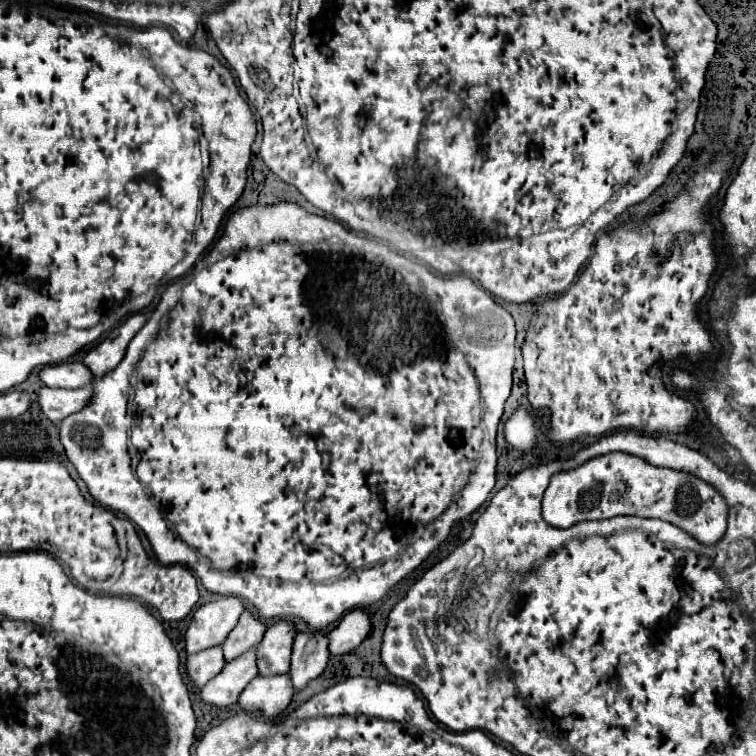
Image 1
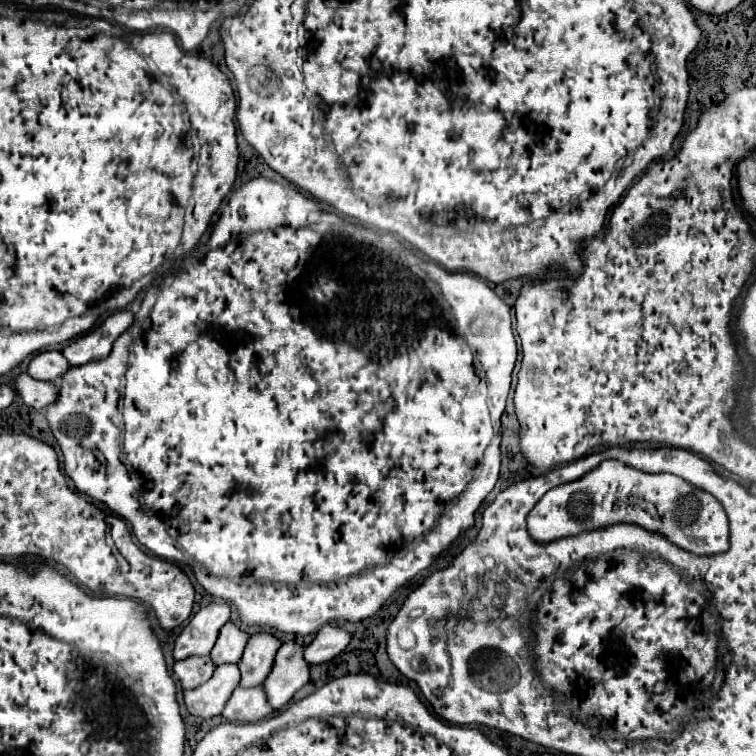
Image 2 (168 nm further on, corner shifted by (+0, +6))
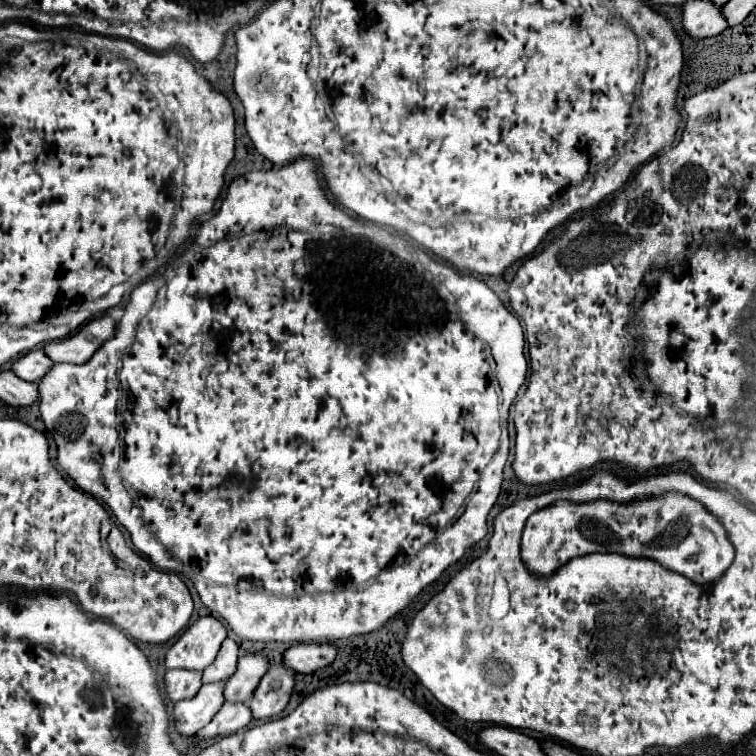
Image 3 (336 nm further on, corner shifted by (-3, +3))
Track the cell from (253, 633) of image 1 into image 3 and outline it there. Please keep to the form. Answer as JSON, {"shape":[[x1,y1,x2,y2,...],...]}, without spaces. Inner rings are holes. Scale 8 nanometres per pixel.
{"shape":[[225,639,215,663,211,663,207,671,203,671,203,683,215,683,215,681,229,679,237,669,237,659,239,659,239,645,233,639]]}

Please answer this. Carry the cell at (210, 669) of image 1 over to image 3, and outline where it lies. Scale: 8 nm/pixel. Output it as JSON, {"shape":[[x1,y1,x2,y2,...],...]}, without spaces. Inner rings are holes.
{"shape":[[173,669,165,673,165,691,167,697,177,703,181,699,191,699,201,689,201,671,185,671,185,669]]}

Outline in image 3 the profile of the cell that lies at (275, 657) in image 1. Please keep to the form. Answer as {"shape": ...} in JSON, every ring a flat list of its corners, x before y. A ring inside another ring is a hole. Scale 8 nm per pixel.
{"shape":[[243,655,239,657,237,671,225,681,225,701,229,703,245,703,255,687,259,685,259,679,267,671,267,659,265,655]]}

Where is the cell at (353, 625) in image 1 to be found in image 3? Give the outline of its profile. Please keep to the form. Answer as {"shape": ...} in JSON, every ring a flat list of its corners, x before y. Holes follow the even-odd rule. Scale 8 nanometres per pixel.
{"shape":[[299,643,283,653,283,663,295,673,313,673,329,665,337,655,333,645,325,643]]}

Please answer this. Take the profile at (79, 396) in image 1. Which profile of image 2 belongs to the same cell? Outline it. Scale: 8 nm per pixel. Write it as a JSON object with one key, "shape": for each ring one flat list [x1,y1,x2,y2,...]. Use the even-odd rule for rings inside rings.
{"shape":[[28,374,16,376,14,388,28,406,42,410,42,412,48,408,48,404,54,404,58,396,58,388,54,382,40,382,40,380,30,378]]}

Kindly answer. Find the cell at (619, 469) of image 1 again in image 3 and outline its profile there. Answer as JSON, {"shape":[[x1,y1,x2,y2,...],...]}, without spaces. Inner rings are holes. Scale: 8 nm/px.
{"shape":[[681,493,639,499,629,505,611,501,571,505,559,501,527,519,521,537,521,559,531,575,553,575,573,557,591,553,619,553,651,559,699,585,711,585,721,579,735,559,733,545,727,541,723,525,701,503]]}

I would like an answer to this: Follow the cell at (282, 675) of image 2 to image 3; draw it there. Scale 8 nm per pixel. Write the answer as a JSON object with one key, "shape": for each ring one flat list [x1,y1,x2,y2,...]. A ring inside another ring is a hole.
{"shape":[[273,665,267,675,259,681,251,701,249,701,249,709,253,719,257,721,269,721,273,717,277,717,293,691,295,685,295,673,291,669,287,669,285,665]]}

